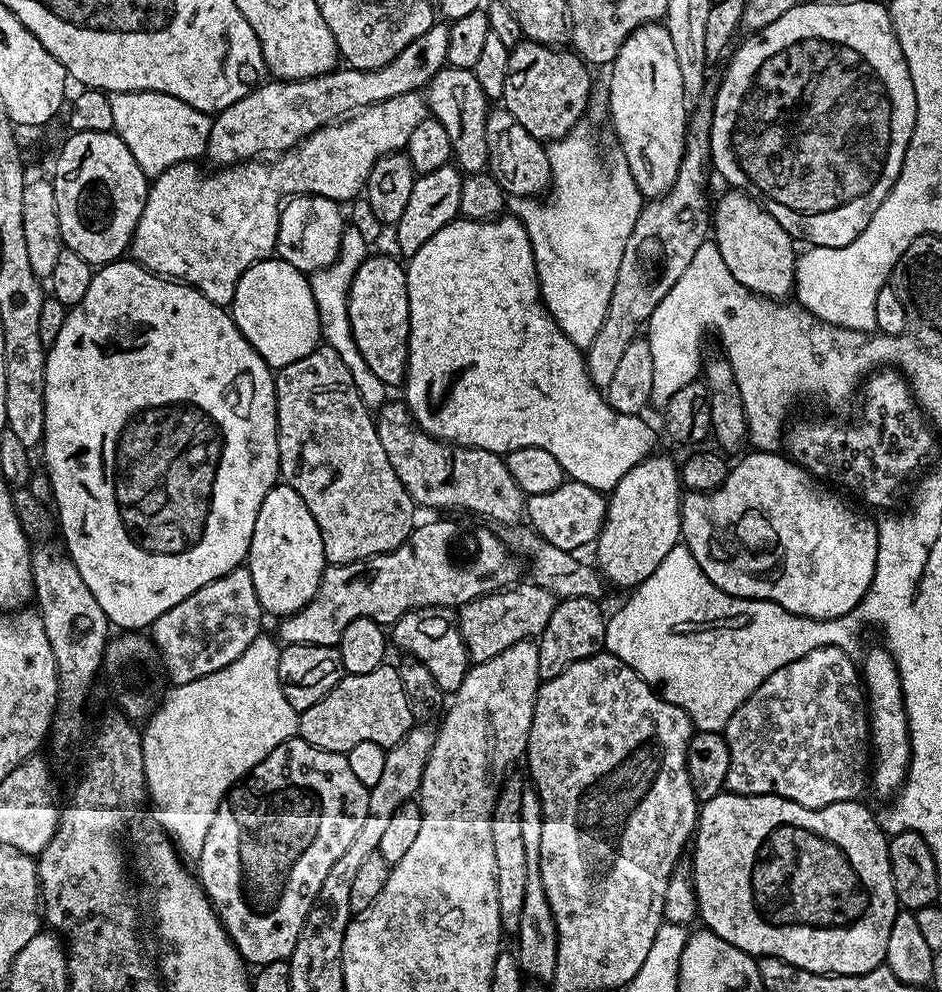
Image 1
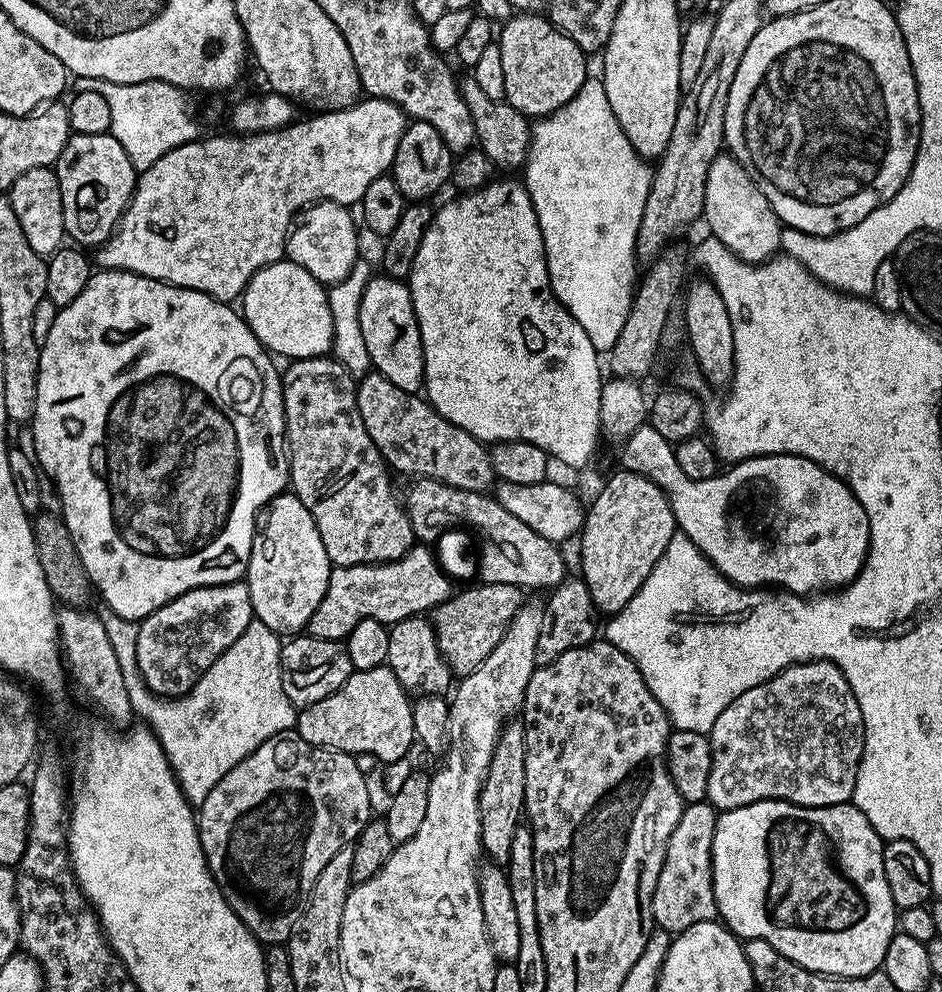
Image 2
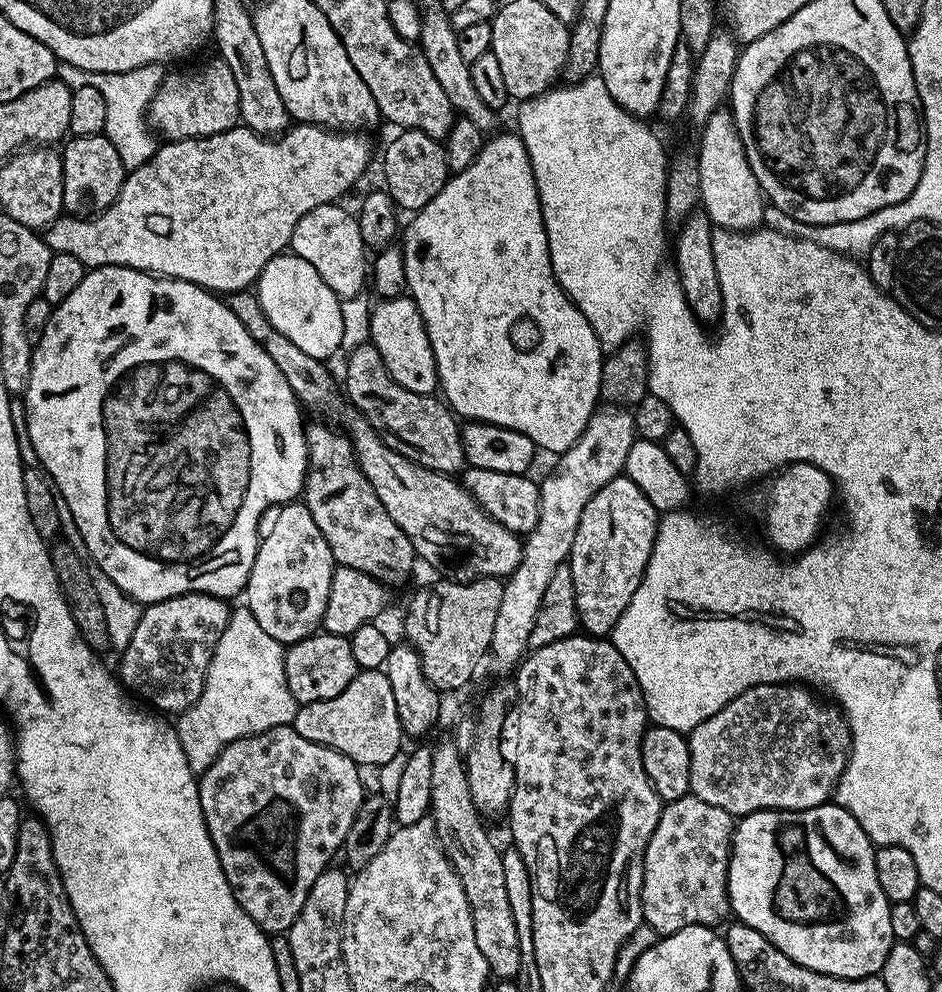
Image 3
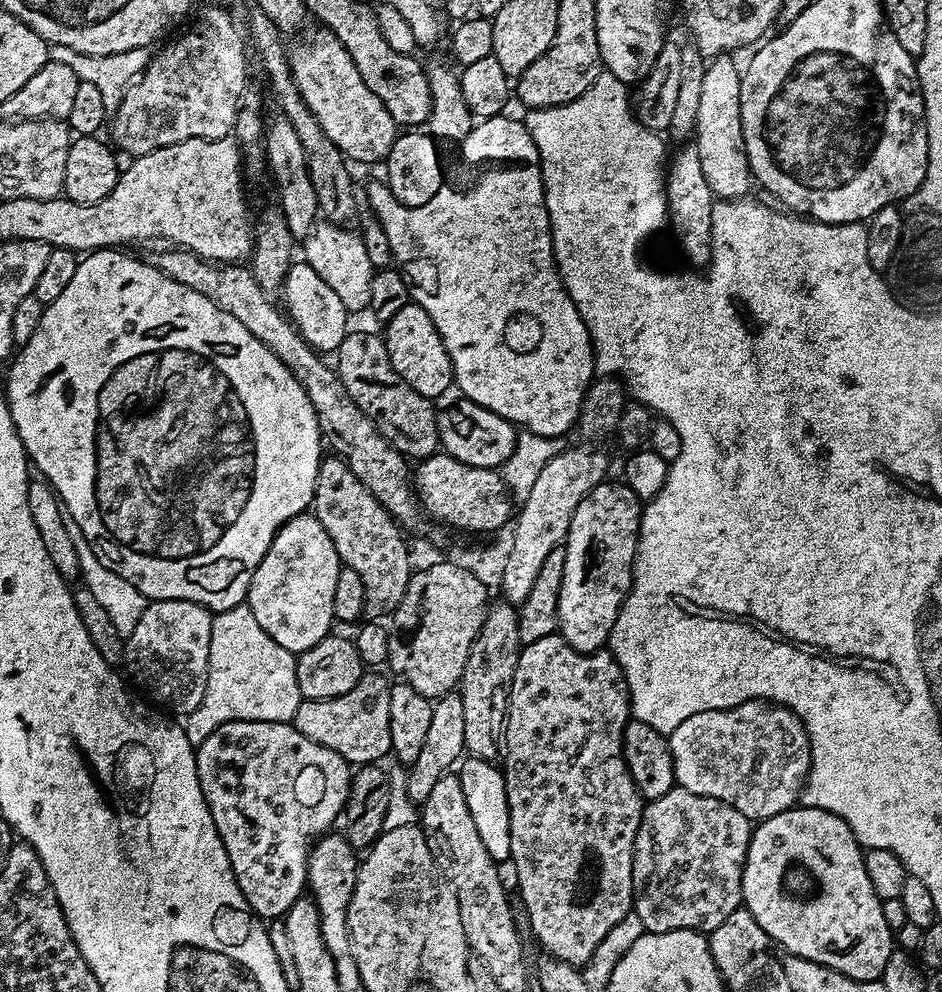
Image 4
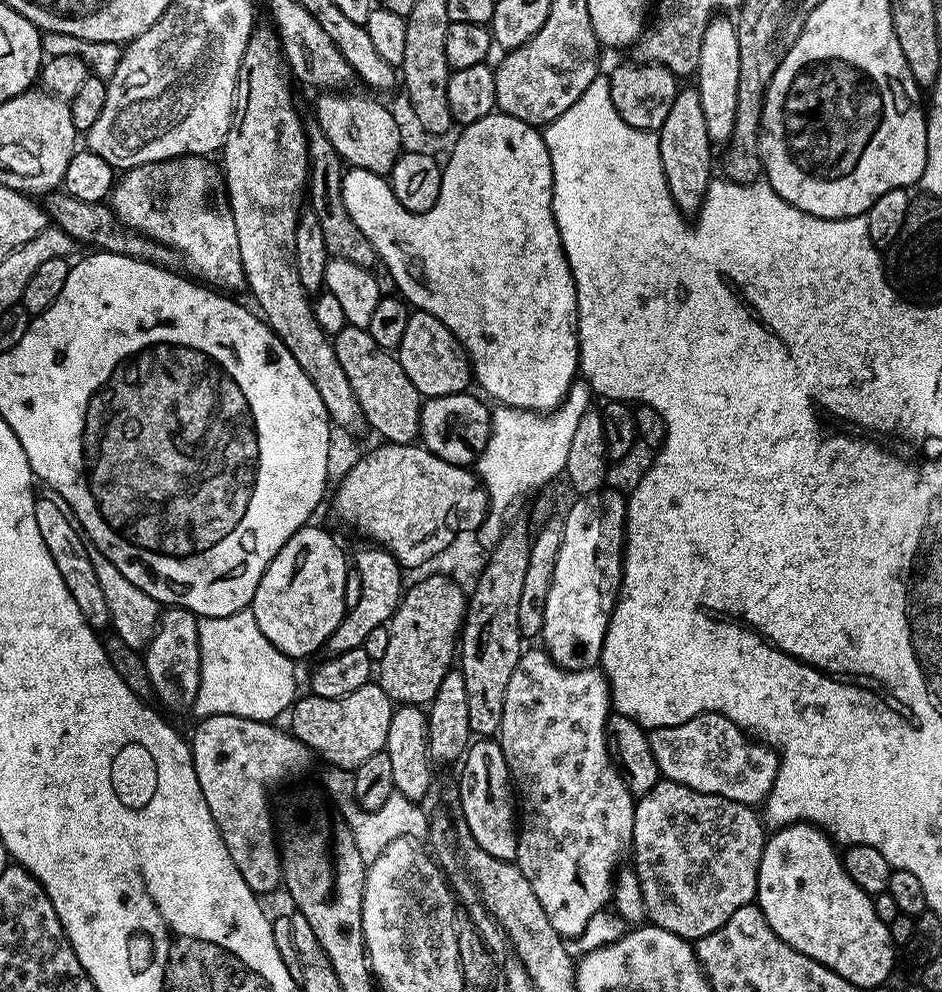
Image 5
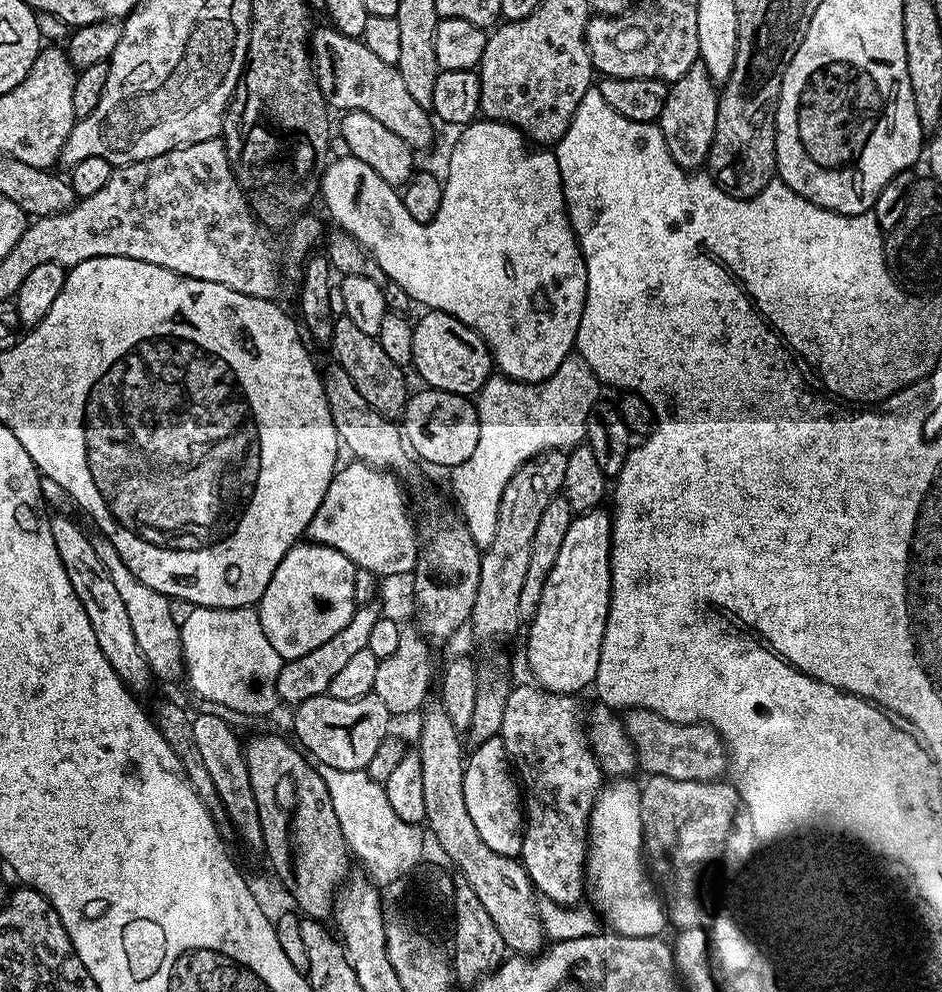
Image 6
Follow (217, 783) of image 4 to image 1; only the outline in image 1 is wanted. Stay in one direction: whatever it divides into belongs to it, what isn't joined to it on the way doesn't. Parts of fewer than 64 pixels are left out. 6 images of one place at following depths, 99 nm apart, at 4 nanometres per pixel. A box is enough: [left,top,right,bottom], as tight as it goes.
[198,738,368,966]

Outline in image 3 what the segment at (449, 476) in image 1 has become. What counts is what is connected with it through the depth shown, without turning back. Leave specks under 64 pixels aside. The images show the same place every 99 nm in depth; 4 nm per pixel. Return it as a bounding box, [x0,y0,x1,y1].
[342,342,465,474]

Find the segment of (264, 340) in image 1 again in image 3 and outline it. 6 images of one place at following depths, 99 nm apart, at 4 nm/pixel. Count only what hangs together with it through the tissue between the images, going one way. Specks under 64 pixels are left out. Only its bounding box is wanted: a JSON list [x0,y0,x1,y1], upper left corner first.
[256,252,342,361]

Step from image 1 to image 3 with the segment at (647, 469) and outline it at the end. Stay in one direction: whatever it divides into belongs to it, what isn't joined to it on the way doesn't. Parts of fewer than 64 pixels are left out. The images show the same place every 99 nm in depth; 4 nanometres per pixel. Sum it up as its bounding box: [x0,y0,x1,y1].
[570,474,657,637]

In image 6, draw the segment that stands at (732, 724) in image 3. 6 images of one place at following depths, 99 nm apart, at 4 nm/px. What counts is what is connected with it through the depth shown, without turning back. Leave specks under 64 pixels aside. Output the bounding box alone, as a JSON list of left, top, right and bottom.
[622,708,730,781]

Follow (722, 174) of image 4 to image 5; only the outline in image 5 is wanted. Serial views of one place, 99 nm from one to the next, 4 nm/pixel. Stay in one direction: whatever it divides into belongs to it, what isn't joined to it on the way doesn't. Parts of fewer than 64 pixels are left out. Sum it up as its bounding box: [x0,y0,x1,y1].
[694,15,740,142]

